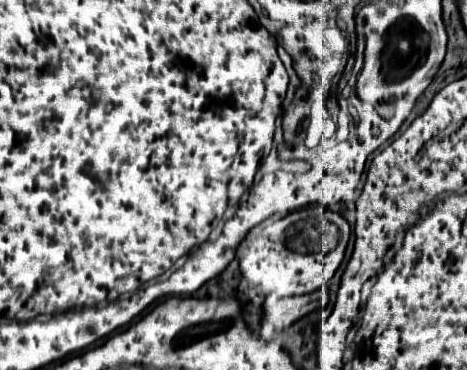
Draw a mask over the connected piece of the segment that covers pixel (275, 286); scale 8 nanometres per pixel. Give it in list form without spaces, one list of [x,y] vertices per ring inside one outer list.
[[[310,204],[298,212],[280,218],[248,240],[248,250],[240,260],[242,276],[248,284],[262,288],[268,296],[310,294],[328,284],[344,260],[350,240],[350,224],[344,216]]]

